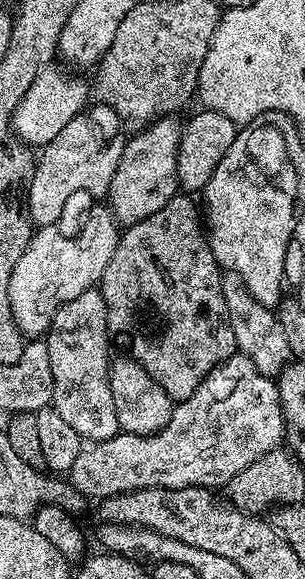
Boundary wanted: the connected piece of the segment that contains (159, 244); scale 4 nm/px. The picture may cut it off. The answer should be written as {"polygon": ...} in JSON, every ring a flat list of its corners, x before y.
{"polygon":[[179,192,160,212,152,212,148,220,125,227,100,283,106,305,106,332,111,343,117,349,119,346,125,357,136,360,175,404,188,400,204,379,238,350,230,317,226,314,223,271,214,259,199,203,197,206,190,198,193,197,189,193]]}

